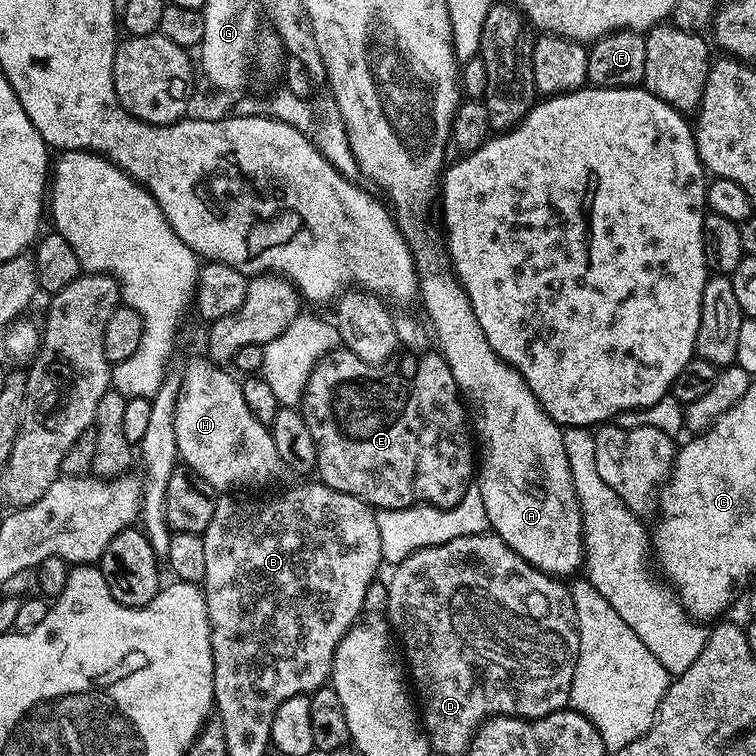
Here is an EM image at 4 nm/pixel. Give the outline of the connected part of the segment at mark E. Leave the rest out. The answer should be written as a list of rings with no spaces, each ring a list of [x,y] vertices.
[[[337,350],[321,357],[305,386],[302,411],[306,426],[310,426],[310,434],[314,434],[316,472],[322,483],[342,494],[350,494],[354,498],[363,500],[365,504],[376,510],[381,508],[408,508],[412,504],[432,504],[436,508],[452,508],[464,497],[468,485],[474,480],[474,436],[470,431],[470,420],[466,415],[460,390],[454,382],[454,374],[450,374],[450,366],[443,356],[439,354],[428,355],[421,355],[417,359],[421,360],[417,364],[410,365],[405,372],[384,372],[388,370],[362,362],[362,358],[358,358],[353,352],[347,350]]]

